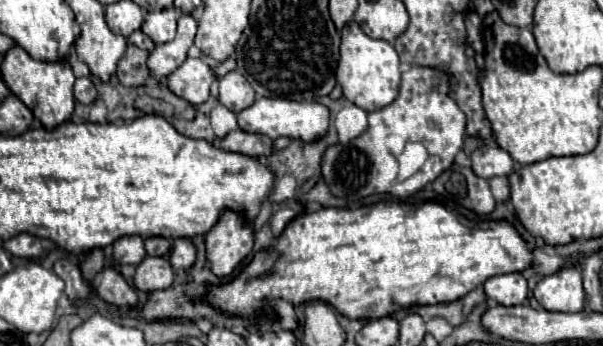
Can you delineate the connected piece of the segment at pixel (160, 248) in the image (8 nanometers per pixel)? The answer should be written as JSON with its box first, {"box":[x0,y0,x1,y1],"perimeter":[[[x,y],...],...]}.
{"box":[145,236,171,256],"perimeter":[[[153,236],[145,240],[145,250],[147,254],[155,254],[155,256],[167,256],[171,250],[171,240],[163,238],[163,236]]]}

